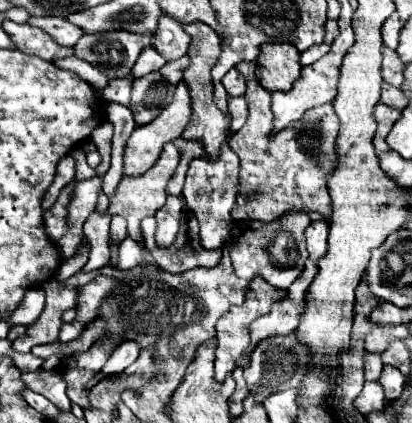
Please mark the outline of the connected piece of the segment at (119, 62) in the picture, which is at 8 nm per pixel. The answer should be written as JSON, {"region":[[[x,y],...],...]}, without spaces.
{"region":[[[128,31],[82,35],[82,39],[74,45],[74,55],[94,67],[100,67],[108,79],[120,79],[130,75],[140,53],[152,45],[152,37],[152,33]]]}

